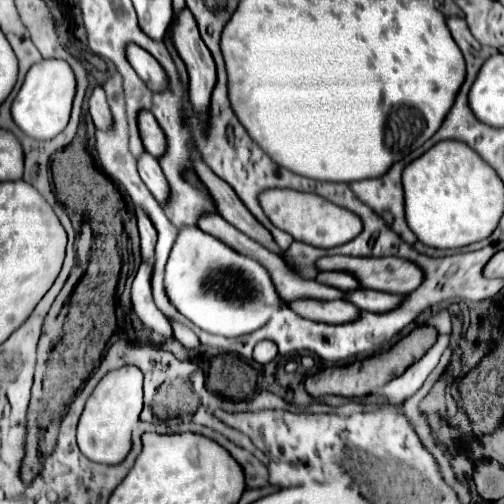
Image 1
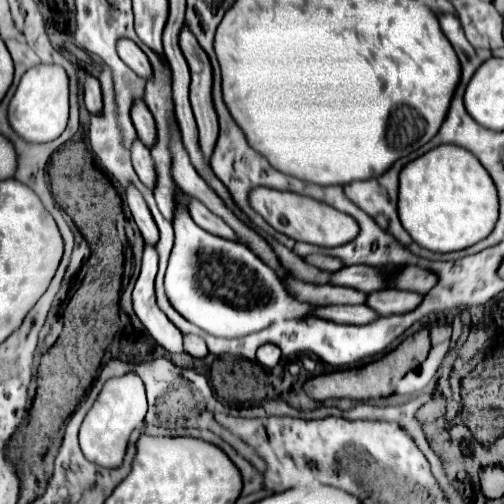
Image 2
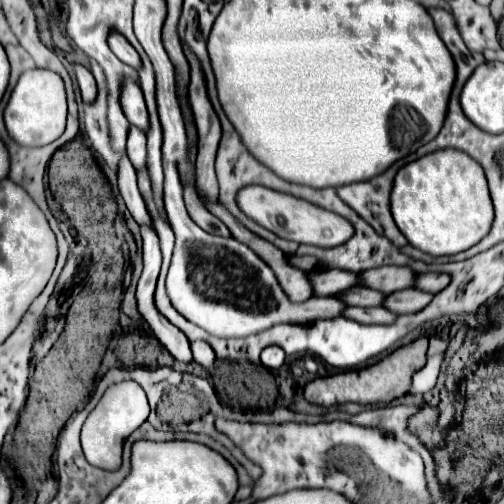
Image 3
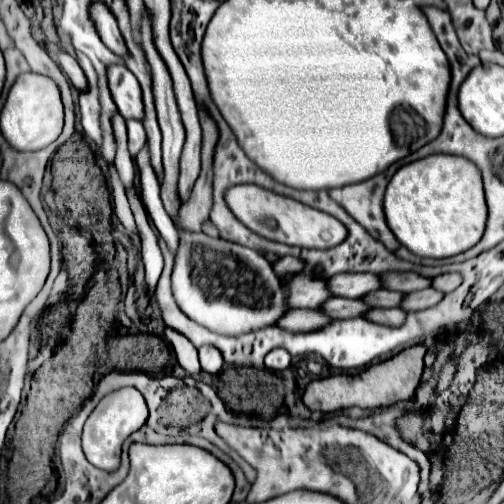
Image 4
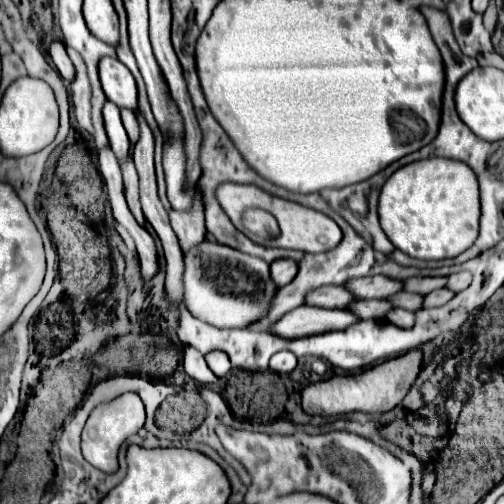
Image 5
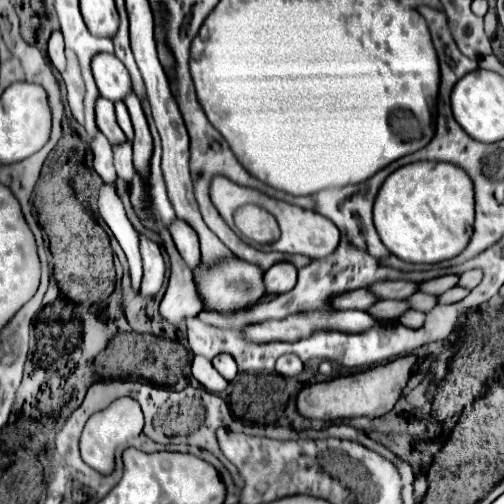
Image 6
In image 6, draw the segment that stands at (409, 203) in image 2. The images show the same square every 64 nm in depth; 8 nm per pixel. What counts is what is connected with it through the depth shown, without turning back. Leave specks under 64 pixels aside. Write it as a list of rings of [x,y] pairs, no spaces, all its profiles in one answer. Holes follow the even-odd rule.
[[[414,162],[392,172],[374,202],[374,226],[390,254],[412,264],[458,256],[472,234],[474,190],[468,174],[448,162]]]

